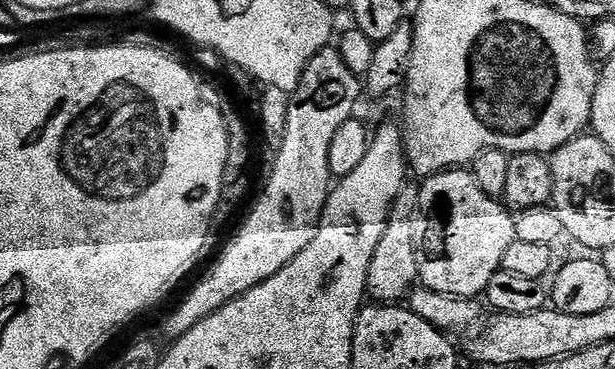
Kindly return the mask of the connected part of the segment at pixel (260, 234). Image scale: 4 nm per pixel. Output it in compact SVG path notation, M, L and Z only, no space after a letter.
M329 47L318 51L314 59L306 67L296 92L291 94L289 118L286 119L285 139L280 149L275 150L276 162L272 165L272 174L256 201L256 206L248 213L248 218L240 225L240 230L224 245L224 250L216 257L216 262L195 282L200 289L216 289L216 306L219 309L228 305L236 297L246 291L258 287L266 279L278 275L282 267L286 267L298 254L306 251L310 239L320 229L320 216L328 202L329 192L334 184L330 171L330 143L334 143L334 135L342 123L353 120L356 104L362 97L362 81L346 63L339 48Z

